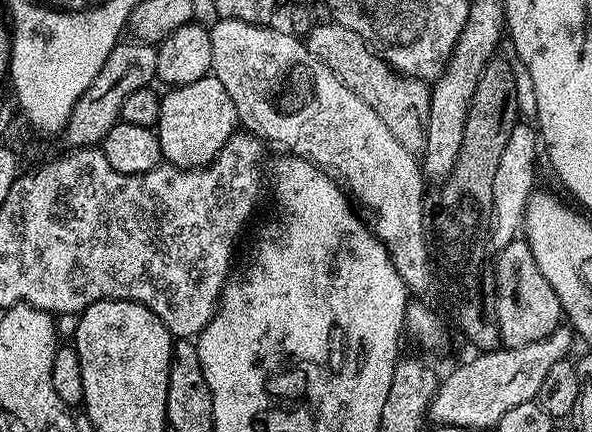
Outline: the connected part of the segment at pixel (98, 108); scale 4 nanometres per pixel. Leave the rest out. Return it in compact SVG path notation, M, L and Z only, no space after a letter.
M133 38L123 39L108 54L100 74L84 90L84 94L76 102L76 106L70 115L64 129L64 137L70 146L98 146L102 139L112 130L112 126L119 123L122 114L122 103L128 94L141 88L149 88L155 83L158 71L156 70L156 58L158 49L153 44L145 44L143 40Z

